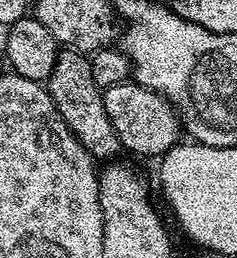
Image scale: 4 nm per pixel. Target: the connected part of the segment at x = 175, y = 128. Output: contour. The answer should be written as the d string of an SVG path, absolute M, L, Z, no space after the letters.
M120 79L117 85L103 90L106 103L106 115L110 118L110 127L118 135L121 146L140 157L159 159L181 140L182 126L176 108L162 95L136 84L132 79Z

